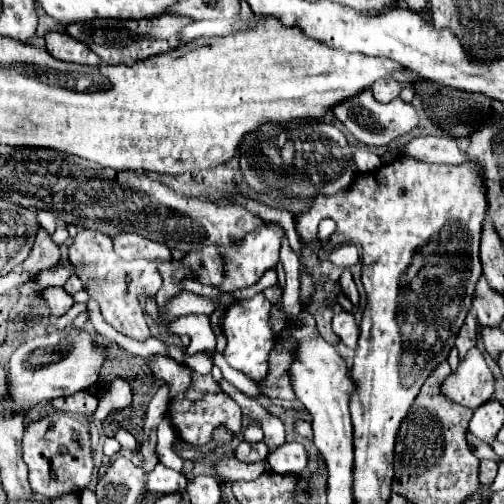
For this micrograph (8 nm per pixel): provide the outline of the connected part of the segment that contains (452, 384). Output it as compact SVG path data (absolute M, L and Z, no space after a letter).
M473 347L467 357L459 363L459 369L447 377L443 383L443 393L469 409L481 407L493 397L495 379L489 371L483 353Z

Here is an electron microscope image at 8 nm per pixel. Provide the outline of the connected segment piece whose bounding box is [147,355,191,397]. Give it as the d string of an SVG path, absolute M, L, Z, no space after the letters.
M151 355L147 359L147 365L155 377L161 377L171 385L171 397L185 391L191 385L191 369L179 365L171 357L165 355Z

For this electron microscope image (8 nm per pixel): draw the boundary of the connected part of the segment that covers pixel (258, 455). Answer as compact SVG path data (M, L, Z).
M241 441L237 447L237 459L245 461L245 463L255 463L255 461L265 461L265 457L269 455L269 447L261 441L261 443L247 443Z

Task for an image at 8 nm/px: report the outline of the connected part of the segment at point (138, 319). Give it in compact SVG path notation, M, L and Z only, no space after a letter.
M79 229L79 233L75 235L69 247L69 263L73 265L75 275L83 281L89 297L99 303L101 313L109 325L139 341L151 337L145 321L143 301L155 297L157 289L161 287L161 273L157 273L157 263L141 265L139 261L123 261L115 255L109 235L89 229Z

